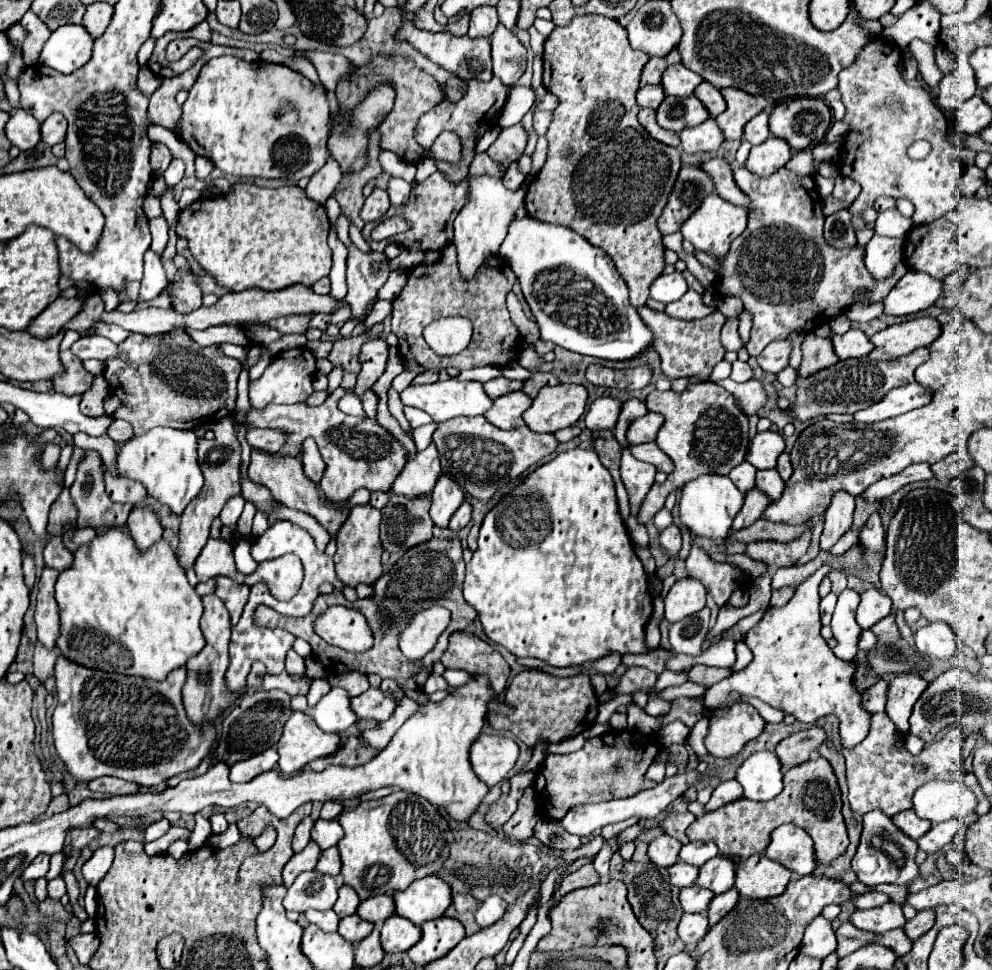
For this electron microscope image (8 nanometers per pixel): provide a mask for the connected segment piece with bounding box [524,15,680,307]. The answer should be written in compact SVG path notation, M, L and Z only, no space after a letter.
M576 15L570 25L552 31L544 45L544 85L560 99L560 105L554 109L554 119L546 133L546 163L532 179L530 187L534 189L528 191L524 201L530 217L570 227L610 255L628 285L632 307L646 303L650 283L666 267L662 233L656 221L668 203L680 171L680 151L656 141L636 119L636 91L648 59L646 53L630 47L628 33L618 21L602 15Z

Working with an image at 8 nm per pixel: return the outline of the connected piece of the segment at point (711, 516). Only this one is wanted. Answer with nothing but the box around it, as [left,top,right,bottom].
[680,475,744,541]

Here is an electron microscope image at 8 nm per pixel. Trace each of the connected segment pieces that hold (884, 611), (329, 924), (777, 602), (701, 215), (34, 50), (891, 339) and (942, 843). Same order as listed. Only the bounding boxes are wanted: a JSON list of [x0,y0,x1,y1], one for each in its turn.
[[856,587,892,629],[304,909,340,933],[770,587,794,607],[680,195,748,259],[20,9,50,63],[870,317,940,361],[918,819,962,853]]

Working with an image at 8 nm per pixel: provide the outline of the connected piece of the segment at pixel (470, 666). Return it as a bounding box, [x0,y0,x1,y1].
[442,631,510,695]

